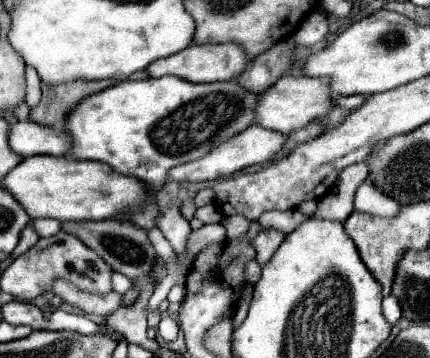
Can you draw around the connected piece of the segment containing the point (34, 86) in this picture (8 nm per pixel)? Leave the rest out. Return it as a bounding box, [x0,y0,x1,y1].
[26,66,40,108]

